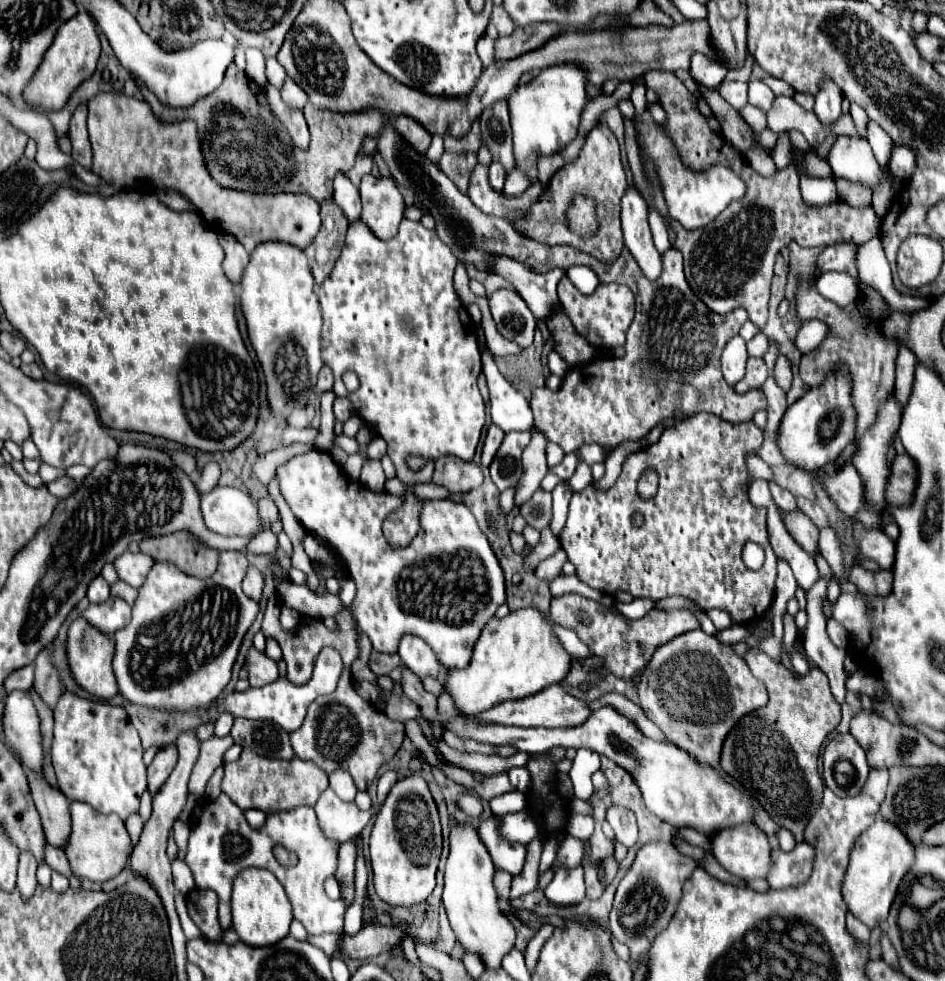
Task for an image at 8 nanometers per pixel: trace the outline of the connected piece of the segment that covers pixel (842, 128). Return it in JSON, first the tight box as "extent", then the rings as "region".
{"extent":[834,114,858,136],"region":[[[844,114],[844,116],[842,116],[842,120],[838,122],[838,126],[834,126],[834,134],[838,134],[838,136],[842,136],[842,134],[846,134],[846,136],[856,136],[856,134],[858,134],[856,128],[854,128],[854,122],[852,122],[852,118],[850,118],[850,114]]]}

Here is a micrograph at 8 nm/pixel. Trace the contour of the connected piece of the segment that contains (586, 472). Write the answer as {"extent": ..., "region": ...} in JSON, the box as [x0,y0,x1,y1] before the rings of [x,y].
{"extent":[570,460,594,492],"region":[[[580,460],[578,466],[576,466],[574,476],[570,478],[570,484],[574,484],[574,492],[586,488],[586,484],[590,484],[592,480],[594,480],[594,478],[592,478],[592,474],[590,474],[590,466],[588,466],[584,460]]]}

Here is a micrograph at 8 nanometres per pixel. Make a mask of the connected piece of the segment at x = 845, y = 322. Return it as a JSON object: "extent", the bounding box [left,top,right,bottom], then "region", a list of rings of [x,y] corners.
{"extent":[796,284,898,474],"region":[[[804,284],[796,294],[798,316],[802,320],[808,320],[808,318],[824,320],[832,330],[830,336],[822,342],[822,346],[816,348],[816,352],[802,356],[802,364],[800,364],[802,380],[812,388],[822,386],[826,382],[828,374],[838,368],[838,364],[846,366],[852,374],[852,404],[856,410],[856,436],[842,450],[842,454],[830,464],[830,474],[838,472],[846,462],[852,460],[852,456],[858,450],[860,438],[866,434],[866,430],[870,426],[876,424],[880,404],[886,402],[894,394],[894,368],[896,368],[898,348],[894,348],[894,344],[886,344],[886,340],[882,340],[882,336],[878,336],[878,328],[874,328],[874,320],[878,320],[878,316],[882,316],[882,308],[886,308],[886,302],[882,296],[878,296],[878,292],[874,288],[870,288],[866,284],[862,284],[862,288],[866,288],[866,292],[870,292],[870,296],[866,296],[866,300],[862,300],[862,320],[858,320],[858,322],[854,322],[852,316],[846,316],[846,312],[842,312],[842,308],[838,308],[836,304],[822,298],[812,288],[812,284],[810,286]]]}

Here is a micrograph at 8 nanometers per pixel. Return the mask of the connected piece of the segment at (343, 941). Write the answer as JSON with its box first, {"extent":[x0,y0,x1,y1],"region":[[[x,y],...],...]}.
{"extent":[338,924,406,960],"region":[[[366,924],[358,934],[342,934],[338,940],[338,952],[354,958],[354,960],[370,960],[384,952],[390,952],[394,944],[400,944],[406,928],[404,926],[382,926],[382,924]]]}

